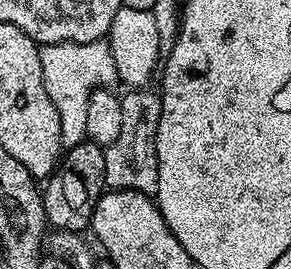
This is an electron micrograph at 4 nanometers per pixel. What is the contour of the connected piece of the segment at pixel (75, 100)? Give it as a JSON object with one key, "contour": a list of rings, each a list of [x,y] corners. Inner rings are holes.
{"contour":[[[95,40],[85,44],[75,44],[74,42],[45,44],[40,48],[40,61],[42,62],[42,78],[46,86],[46,94],[50,94],[50,102],[54,102],[54,106],[58,110],[60,143],[64,146],[79,144],[86,137],[86,106],[90,102],[90,94],[95,88],[115,85],[118,80],[111,46],[104,40]]]}

